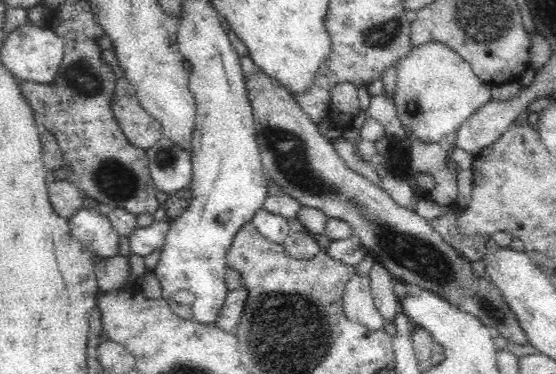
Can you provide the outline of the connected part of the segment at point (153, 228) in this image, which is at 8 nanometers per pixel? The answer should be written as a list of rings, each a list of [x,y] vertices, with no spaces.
[[[171,219],[167,221],[157,221],[153,225],[149,225],[147,229],[137,229],[129,235],[129,245],[131,245],[131,253],[139,255],[139,257],[147,257],[153,251],[161,251],[165,245],[165,235],[167,229],[173,225]]]

